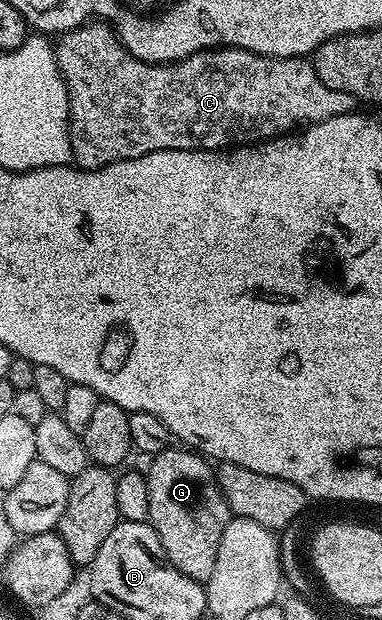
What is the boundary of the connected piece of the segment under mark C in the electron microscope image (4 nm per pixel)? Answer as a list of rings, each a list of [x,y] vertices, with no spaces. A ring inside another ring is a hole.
[[[100,21],[64,32],[56,40],[55,50],[69,98],[72,162],[87,171],[156,151],[219,151],[234,145],[256,145],[311,123],[350,115],[359,107],[359,100],[351,93],[327,89],[305,57],[284,59],[251,53],[242,47],[214,47],[173,63],[144,63],[121,44],[112,27]]]

